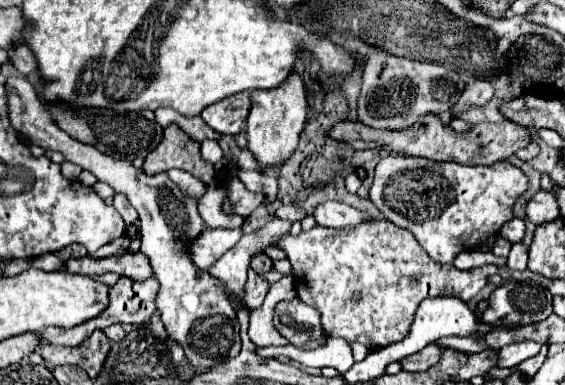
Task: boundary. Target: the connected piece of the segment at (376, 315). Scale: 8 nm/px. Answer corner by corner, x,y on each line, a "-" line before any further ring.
365,221
361,225
343,227
343,229
313,227
311,231
301,233
299,237
293,235
285,237
279,243
279,247
283,247
287,259
293,265
297,297
321,313
323,331
329,337
341,337
347,343
357,341
367,347
387,347
395,341
401,341
409,331
415,309
427,297
455,295
461,301
469,301
487,285
487,279
491,275
499,274
503,281
511,278
504,268
495,265
459,271
453,265
435,263
427,255
427,251
419,245
419,241
411,233
407,233
407,229
391,225
389,221

